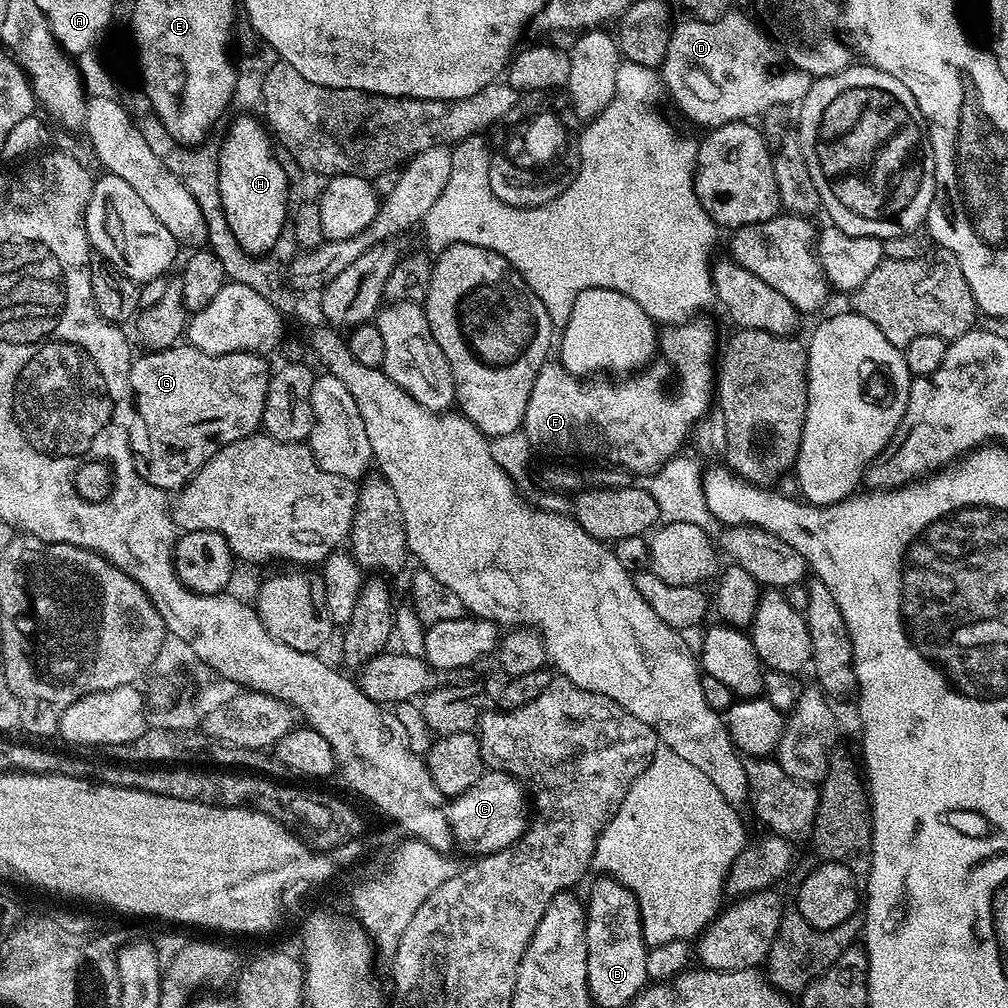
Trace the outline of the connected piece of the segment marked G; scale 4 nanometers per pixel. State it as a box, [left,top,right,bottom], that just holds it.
[128,342,270,494]

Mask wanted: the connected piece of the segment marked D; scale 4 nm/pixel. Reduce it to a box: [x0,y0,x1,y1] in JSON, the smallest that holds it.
[662,10,812,130]

